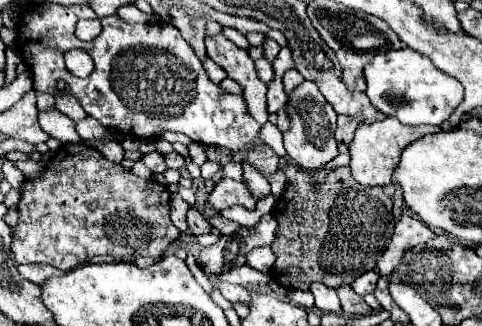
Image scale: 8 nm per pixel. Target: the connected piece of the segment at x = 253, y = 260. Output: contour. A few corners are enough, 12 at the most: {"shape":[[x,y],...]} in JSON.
{"shape":[[256,247],[246,265],[270,273],[276,255],[270,247]]}

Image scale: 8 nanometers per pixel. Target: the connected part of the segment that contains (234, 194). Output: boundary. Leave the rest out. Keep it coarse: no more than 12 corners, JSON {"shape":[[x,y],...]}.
{"shape":[[222,179],[208,201],[216,211],[242,205],[256,209],[256,199],[242,181]]}

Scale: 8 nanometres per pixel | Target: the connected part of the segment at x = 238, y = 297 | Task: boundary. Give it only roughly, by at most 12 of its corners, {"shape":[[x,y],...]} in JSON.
{"shape":[[220,283],[218,291],[232,303],[250,303],[250,291]]}

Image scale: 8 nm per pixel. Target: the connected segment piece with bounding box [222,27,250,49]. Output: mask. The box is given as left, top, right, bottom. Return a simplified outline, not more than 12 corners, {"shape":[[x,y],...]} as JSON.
{"shape":[[224,27],[222,33],[242,49],[250,49],[248,39],[230,27]]}

